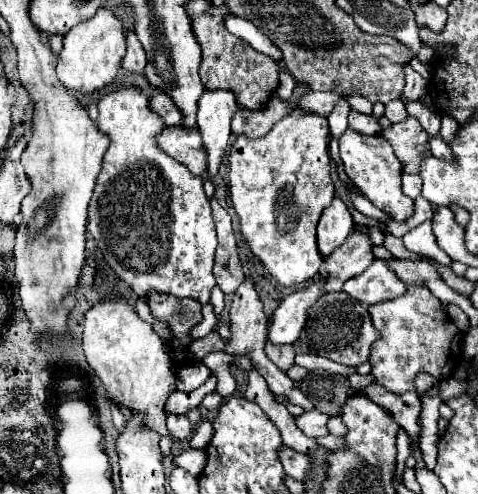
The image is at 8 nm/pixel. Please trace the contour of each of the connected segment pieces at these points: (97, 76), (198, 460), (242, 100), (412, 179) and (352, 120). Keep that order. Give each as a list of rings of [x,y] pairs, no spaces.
[[[100,7],[98,13],[84,21],[78,23],[70,33],[64,37],[64,49],[60,53],[60,63],[58,63],[58,79],[66,89],[78,91],[82,95],[102,91],[106,85],[110,85],[122,65],[126,53],[126,39],[122,31],[122,21],[114,17],[110,9]]]
[[[188,449],[188,451],[184,451],[182,455],[178,455],[178,457],[174,459],[174,463],[176,463],[176,465],[182,465],[182,469],[190,469],[190,473],[198,477],[198,475],[202,473],[204,465],[206,465],[206,455],[204,455],[202,451]]]
[[[210,7],[210,11],[202,15],[190,15],[192,17],[192,29],[194,37],[202,47],[202,63],[200,63],[200,79],[206,89],[230,89],[238,97],[238,105],[248,111],[264,109],[270,97],[274,95],[278,87],[278,63],[274,63],[268,55],[254,51],[246,41],[234,37],[224,27],[226,15],[232,11],[222,7]]]
[[[402,175],[402,191],[404,195],[416,199],[422,191],[422,179],[418,175]]]
[[[350,111],[350,115],[348,115],[348,127],[358,131],[358,133],[364,133],[364,135],[382,133],[380,123],[372,115],[362,115],[362,113],[356,113],[356,111]]]

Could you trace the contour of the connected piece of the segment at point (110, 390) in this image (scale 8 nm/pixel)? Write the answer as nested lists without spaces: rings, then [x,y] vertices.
[[[102,301],[86,313],[84,323],[84,355],[94,375],[102,381],[108,401],[130,413],[142,415],[142,423],[148,429],[160,433],[162,453],[170,455],[172,437],[166,429],[164,403],[174,385],[174,365],[166,353],[166,343],[142,321],[126,301]]]

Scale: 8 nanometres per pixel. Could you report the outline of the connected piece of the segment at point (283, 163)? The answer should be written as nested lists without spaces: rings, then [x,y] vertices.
[[[300,109],[292,111],[280,119],[270,133],[260,139],[238,137],[228,155],[228,185],[234,211],[240,219],[240,233],[248,243],[250,251],[260,259],[272,279],[280,285],[302,285],[310,281],[322,265],[322,255],[316,245],[316,225],[322,211],[334,199],[334,183],[330,175],[328,157],[328,121],[326,117],[304,113]]]

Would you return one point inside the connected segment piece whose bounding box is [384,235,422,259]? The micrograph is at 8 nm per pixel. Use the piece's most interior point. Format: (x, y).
(393, 244)

